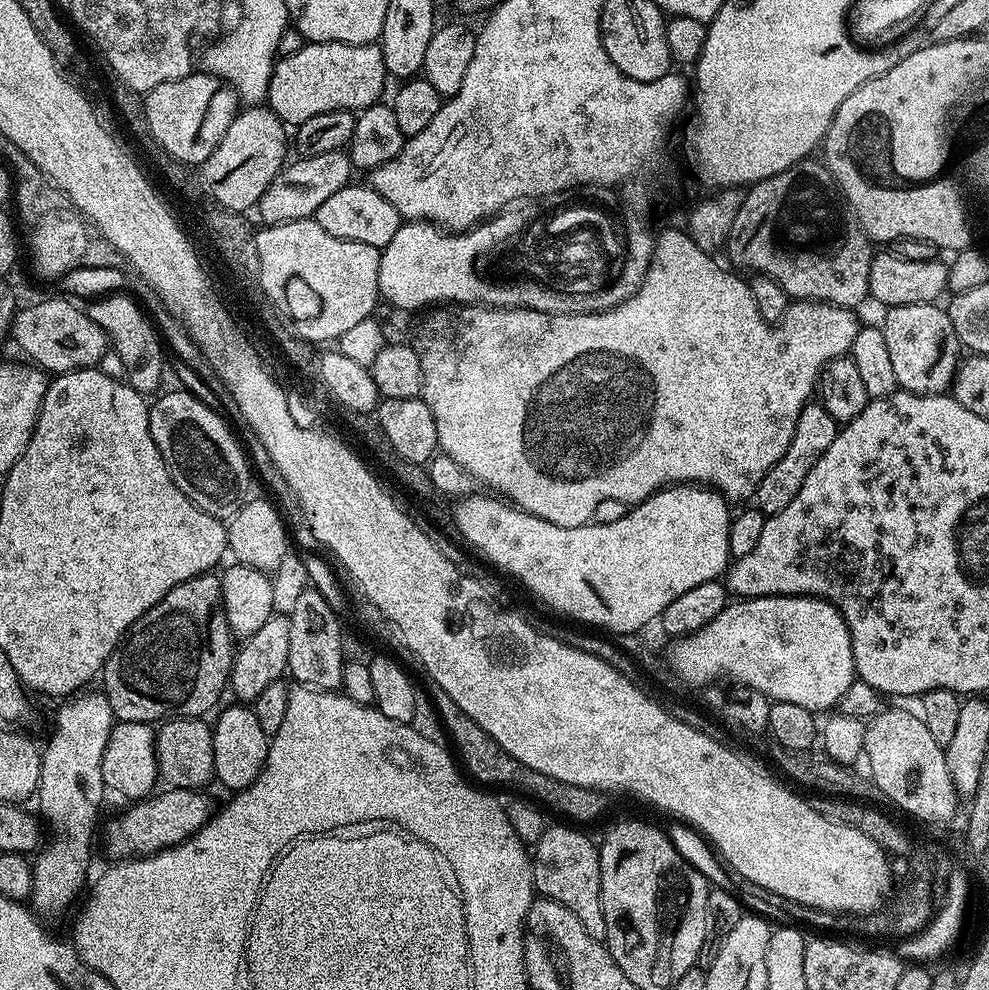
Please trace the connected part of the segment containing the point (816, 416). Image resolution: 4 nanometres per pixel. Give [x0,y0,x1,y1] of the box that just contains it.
[754,402,837,517]

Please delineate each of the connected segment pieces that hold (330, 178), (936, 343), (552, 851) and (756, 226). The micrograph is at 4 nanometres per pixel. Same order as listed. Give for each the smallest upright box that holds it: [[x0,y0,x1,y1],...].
[[258,150,354,225],[880,304,962,396],[532,822,606,941],[726,158,874,310]]

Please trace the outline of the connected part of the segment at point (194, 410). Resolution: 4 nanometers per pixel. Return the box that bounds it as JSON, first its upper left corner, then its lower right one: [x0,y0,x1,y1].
[148,392,254,522]

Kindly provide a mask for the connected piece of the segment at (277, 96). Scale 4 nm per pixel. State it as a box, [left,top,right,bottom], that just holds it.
[266,42,388,126]

